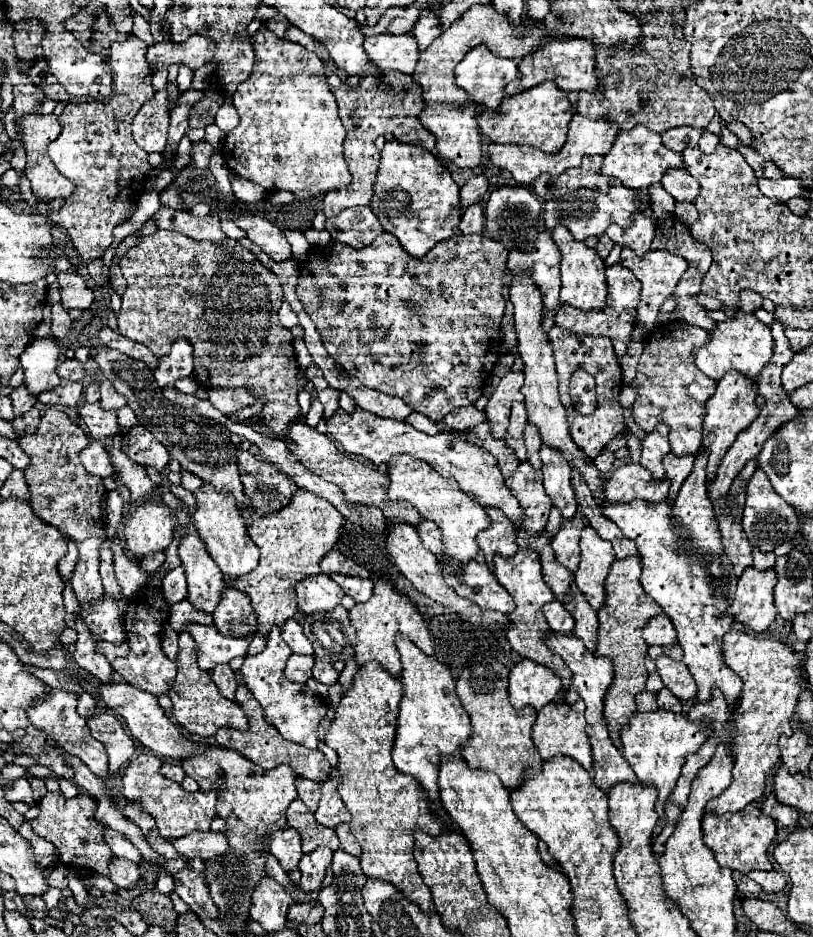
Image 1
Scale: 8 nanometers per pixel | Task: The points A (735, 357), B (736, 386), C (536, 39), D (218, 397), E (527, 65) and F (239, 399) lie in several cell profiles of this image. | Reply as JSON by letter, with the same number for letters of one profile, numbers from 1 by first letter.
{"A":1,"B":2,"C":3,"D":4,"E":5,"F":4}

